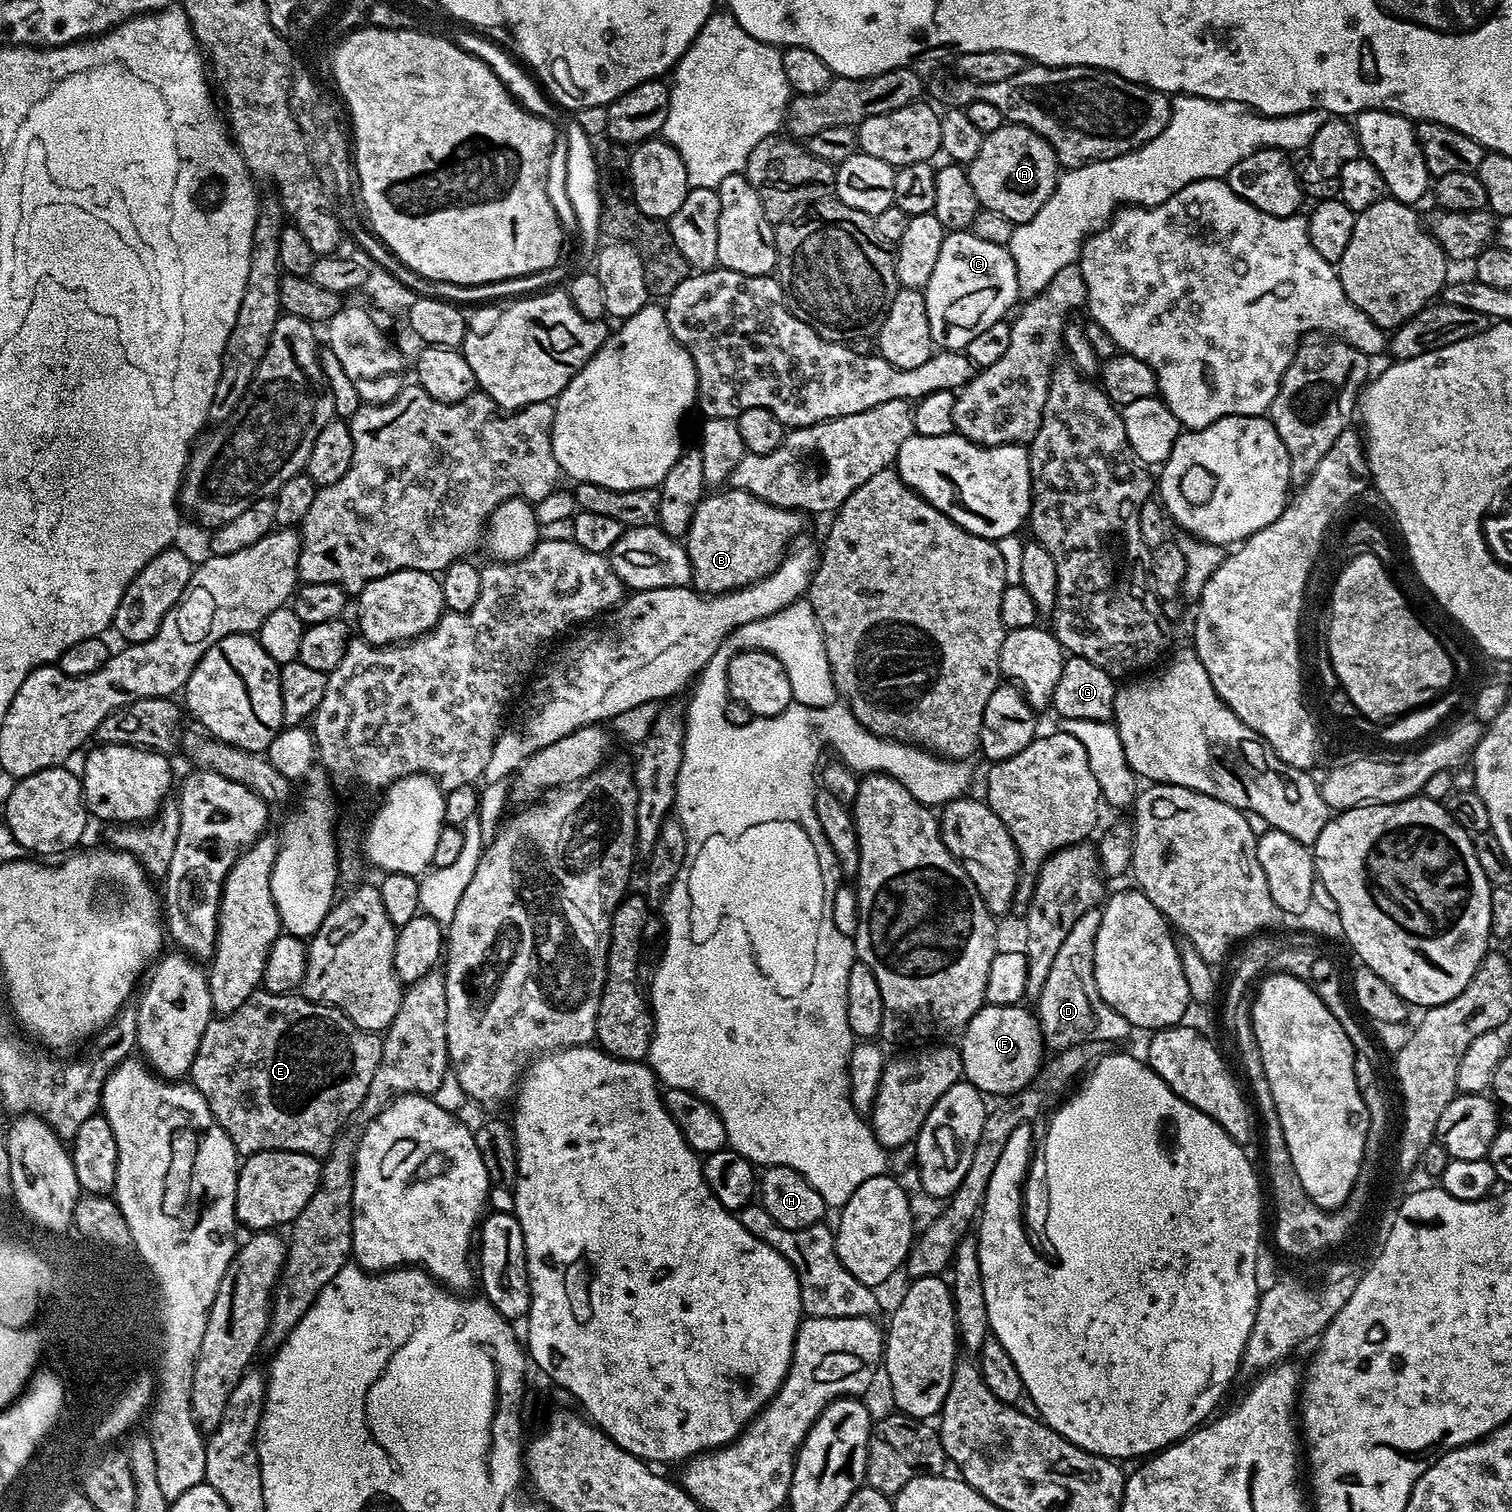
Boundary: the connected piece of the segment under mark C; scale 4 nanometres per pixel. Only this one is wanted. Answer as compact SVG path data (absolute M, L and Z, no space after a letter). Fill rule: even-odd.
M970 230L945 235L934 274L930 274L930 282L922 291L926 298L926 315L930 318L932 343L940 350L967 349L968 343L982 334L982 330L1005 319L1022 296L1018 270L1007 247L985 242Z

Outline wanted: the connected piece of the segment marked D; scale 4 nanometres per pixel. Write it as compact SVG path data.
M1097 907L1082 914L1062 941L1058 955L1054 957L1054 966L1050 966L1046 986L1042 986L1038 997L1040 1029L1044 1032L1044 1043L1049 1049L1059 1050L1086 1042L1102 1042L1105 1046L1112 1046L1115 1040L1124 1040L1128 1035L1133 1035L1132 1024L1105 1002L1102 994L1098 994L1098 982L1094 982L1094 942L1099 925L1100 911Z

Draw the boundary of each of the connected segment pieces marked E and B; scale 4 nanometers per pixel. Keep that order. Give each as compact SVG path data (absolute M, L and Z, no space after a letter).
M258 990L252 995L249 1000L242 1006L238 1006L238 1010L234 1010L231 1016L217 1015L206 1026L206 1034L202 1034L202 1042L198 1042L198 1054L194 1054L194 1062L192 1063L192 1070L190 1073L190 1083L193 1088L197 1088L202 1094L202 1098L206 1098L206 1106L210 1106L210 1114L214 1114L214 1118L218 1122L218 1126L222 1126L222 1130L226 1130L226 1134L230 1138L230 1142L236 1147L237 1153L241 1157L252 1156L256 1152L265 1152L266 1150L286 1150L287 1152L301 1152L302 1154L310 1154L317 1158L327 1156L329 1148L332 1143L336 1141L337 1136L345 1131L344 1123L347 1122L351 1116L355 1117L360 1110L360 1103L366 1098L366 1094L370 1090L370 1078L374 1078L374 1070L378 1070L378 1062L382 1058L383 1039L375 1032L367 1032L358 1026L354 1026L354 1022L350 1022L350 1018L346 1018L346 1014L338 1008L332 1008L329 1004L316 1004L313 1000L305 1000L303 995L289 994L286 996L279 996L278 994L270 994L269 992Z
M729 487L728 492L720 491L724 490L713 491L716 492L713 496L712 493L705 495L694 510L694 518L688 523L686 533L686 547L692 567L691 587L709 596L733 592L735 588L744 588L775 572L792 541L805 531L806 516L803 512L795 512L793 508L779 508L740 488Z

